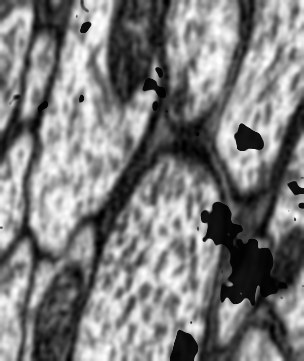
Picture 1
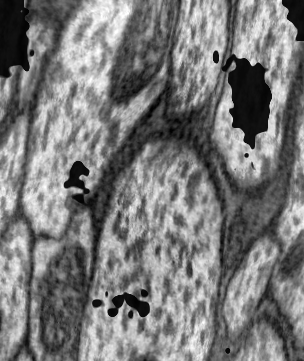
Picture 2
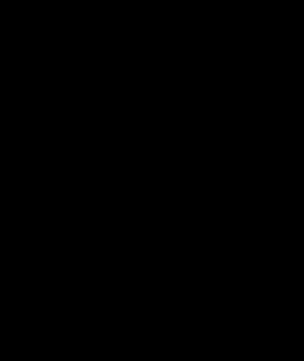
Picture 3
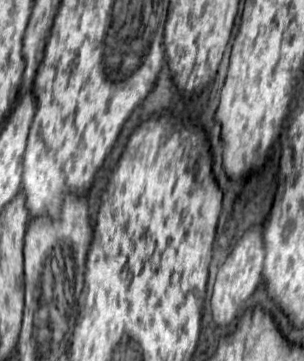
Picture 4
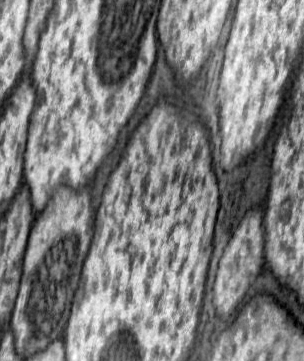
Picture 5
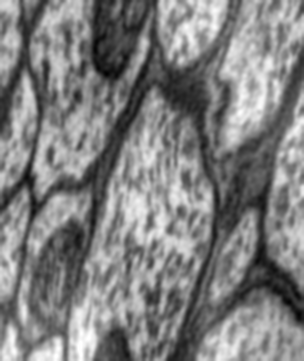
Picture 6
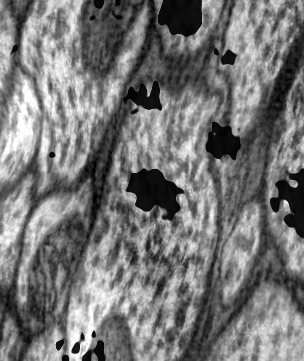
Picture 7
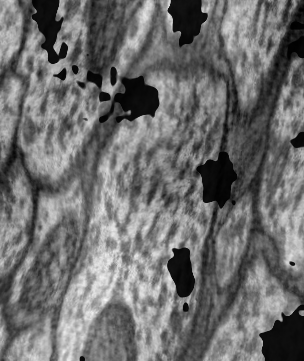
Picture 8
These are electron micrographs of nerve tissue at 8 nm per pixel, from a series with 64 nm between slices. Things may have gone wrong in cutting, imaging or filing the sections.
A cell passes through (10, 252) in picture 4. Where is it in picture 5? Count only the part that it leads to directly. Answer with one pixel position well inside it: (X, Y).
(3, 257)

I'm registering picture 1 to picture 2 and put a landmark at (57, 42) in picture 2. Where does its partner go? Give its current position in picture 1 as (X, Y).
(58, 40)

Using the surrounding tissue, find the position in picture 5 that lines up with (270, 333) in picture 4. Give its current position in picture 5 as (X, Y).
(278, 326)

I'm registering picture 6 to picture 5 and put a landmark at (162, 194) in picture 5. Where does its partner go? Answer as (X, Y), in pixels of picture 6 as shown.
(162, 197)

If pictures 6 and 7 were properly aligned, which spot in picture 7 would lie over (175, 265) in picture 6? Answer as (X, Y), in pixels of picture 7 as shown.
(183, 267)

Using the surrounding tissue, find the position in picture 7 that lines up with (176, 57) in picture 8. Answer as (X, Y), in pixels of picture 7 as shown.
(170, 62)

